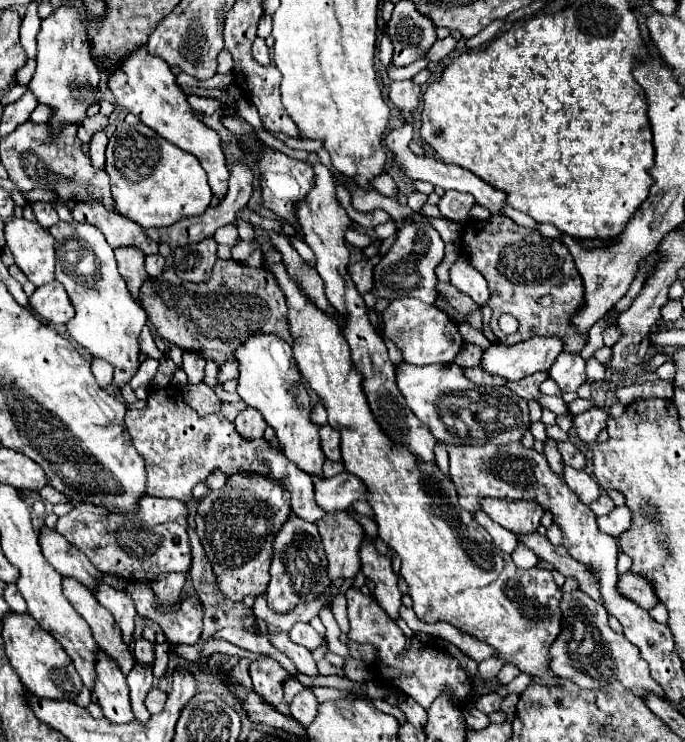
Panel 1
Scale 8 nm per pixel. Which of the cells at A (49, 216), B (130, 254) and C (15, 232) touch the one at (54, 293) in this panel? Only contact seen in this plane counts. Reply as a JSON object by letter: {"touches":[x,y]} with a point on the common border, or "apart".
{"A":"apart","B":"apart","C":{"touches":[45,283]}}

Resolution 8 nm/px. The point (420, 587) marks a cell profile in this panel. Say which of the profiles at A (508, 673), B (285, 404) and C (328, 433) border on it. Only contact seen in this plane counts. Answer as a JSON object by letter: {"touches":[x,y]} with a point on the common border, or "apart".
{"A":{"touches":[513,666]},"B":{"touches":[297,367]},"C":{"touches":[339,439]}}

